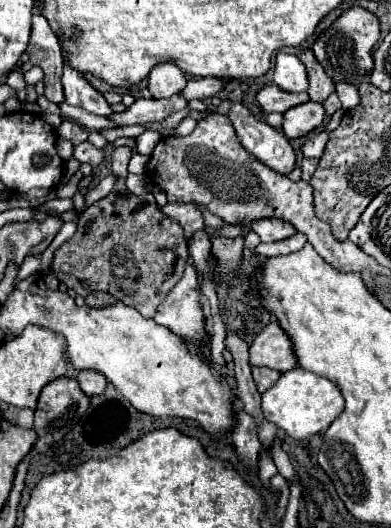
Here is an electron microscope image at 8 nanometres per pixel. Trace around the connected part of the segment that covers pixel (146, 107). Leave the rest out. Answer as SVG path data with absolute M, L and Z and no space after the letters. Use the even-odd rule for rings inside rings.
M174 94L168 100L154 100L154 98L140 98L136 100L126 112L120 114L110 114L108 118L116 126L130 126L130 124L150 124L150 122L162 122L168 116L172 116L178 110L184 110L188 102L180 96Z

